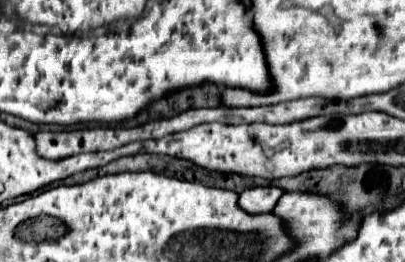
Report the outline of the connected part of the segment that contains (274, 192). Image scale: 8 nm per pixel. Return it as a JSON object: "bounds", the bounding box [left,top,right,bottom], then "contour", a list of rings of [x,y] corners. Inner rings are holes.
{"bounds":[239,187,283,215],"contour":[[[253,187],[245,189],[239,195],[239,207],[247,211],[249,215],[259,215],[259,213],[269,213],[277,199],[283,195],[279,187]]]}

